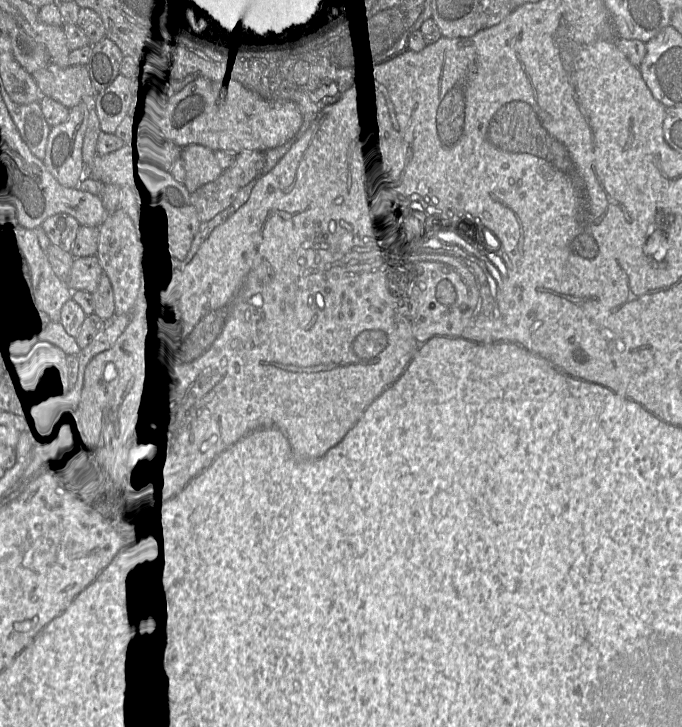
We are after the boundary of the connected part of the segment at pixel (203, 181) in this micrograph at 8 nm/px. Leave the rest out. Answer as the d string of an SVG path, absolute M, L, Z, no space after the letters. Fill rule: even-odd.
M190 145L183 148L182 160L185 163L187 178L185 180L190 191L195 192L202 186L213 182L223 176L229 169L220 161L220 153L226 151L214 151L200 145Z

